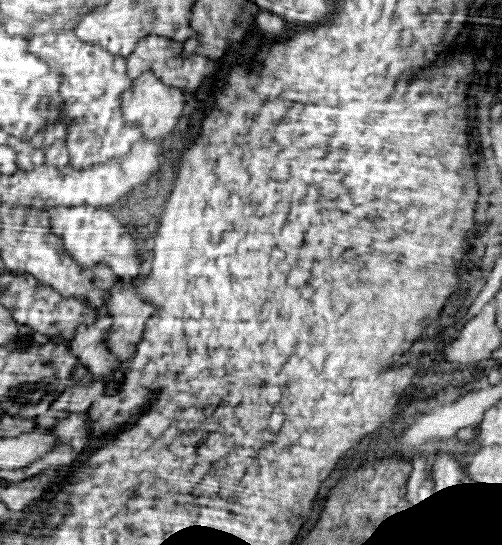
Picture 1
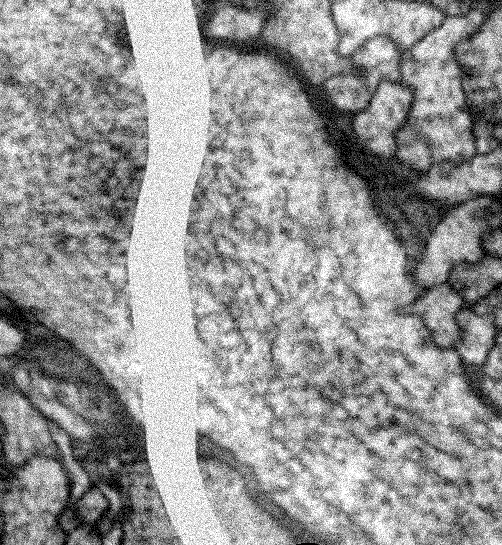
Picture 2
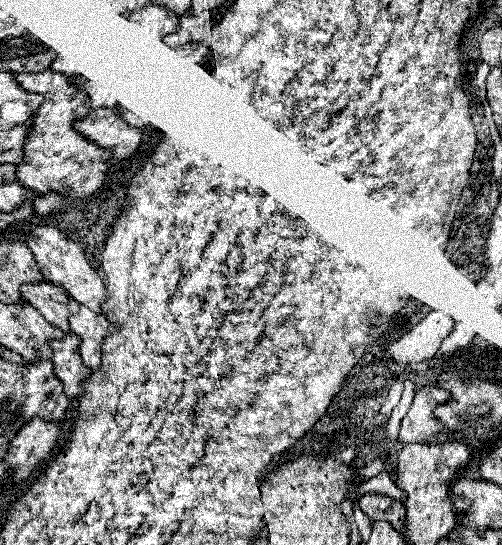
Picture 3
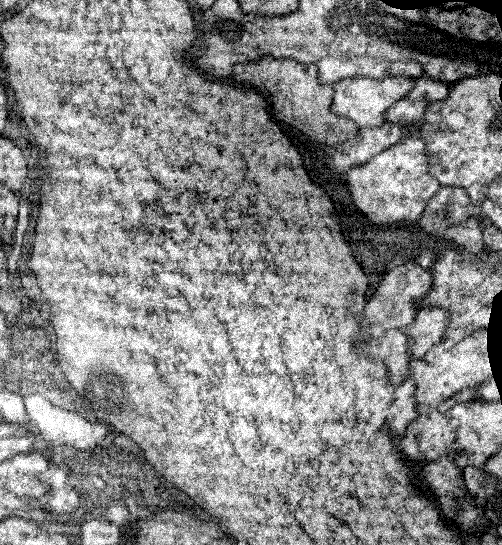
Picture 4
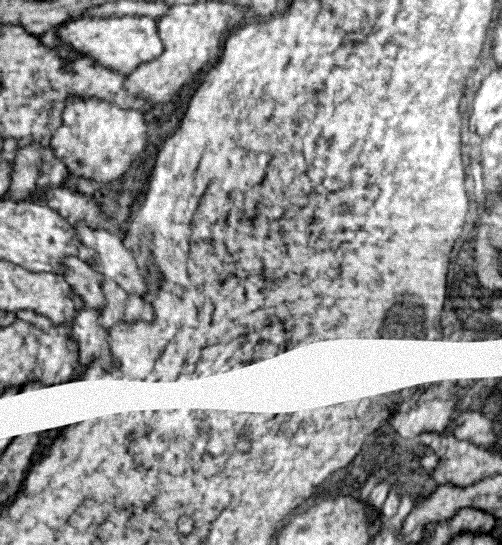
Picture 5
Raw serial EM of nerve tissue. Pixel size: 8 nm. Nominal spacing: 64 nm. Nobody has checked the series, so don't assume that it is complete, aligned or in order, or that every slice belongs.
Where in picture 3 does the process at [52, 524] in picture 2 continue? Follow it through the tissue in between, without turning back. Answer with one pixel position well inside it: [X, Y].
[426, 476]

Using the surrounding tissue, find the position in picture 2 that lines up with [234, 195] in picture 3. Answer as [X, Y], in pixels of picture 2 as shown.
[254, 225]

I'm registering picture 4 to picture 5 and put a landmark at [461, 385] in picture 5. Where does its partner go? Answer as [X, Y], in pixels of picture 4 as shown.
[38, 403]

